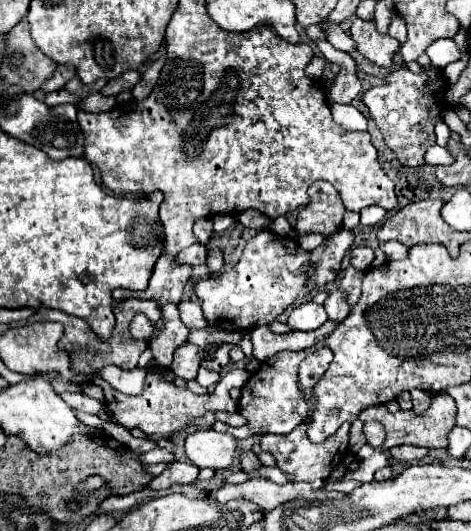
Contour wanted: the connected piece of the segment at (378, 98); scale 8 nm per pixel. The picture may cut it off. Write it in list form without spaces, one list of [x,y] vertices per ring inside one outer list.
[[[435,66],[421,68],[419,74],[399,68],[385,78],[383,86],[373,86],[363,94],[361,100],[367,106],[369,116],[375,120],[385,144],[395,152],[397,160],[403,166],[415,168],[425,164],[425,150],[435,144],[433,126],[443,120],[443,114],[449,108],[445,100],[447,88],[449,84],[443,78],[443,70]]]

